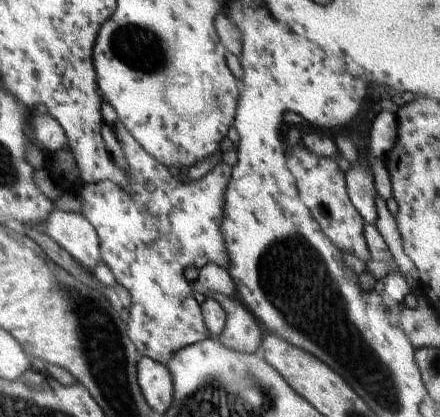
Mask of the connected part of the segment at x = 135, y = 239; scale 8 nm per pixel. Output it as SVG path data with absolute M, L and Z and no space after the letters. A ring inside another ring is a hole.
M119 119L111 124L111 128L128 163L130 193L126 193L119 185L108 180L92 184L82 183L69 147L68 150L58 152L46 151L44 169L59 188L72 190L79 196L81 213L94 227L99 238L101 261L112 271L116 282L130 294L132 305L129 308L130 320L126 325L127 335L138 355L147 356L153 361L166 365L176 351L211 338L203 321L201 305L194 298L194 291L184 278L184 271L189 268L198 270L210 263L223 269L231 265L221 224L225 192L231 181L233 167L222 161L201 179L182 183L178 177L170 175L168 168L136 142Z

